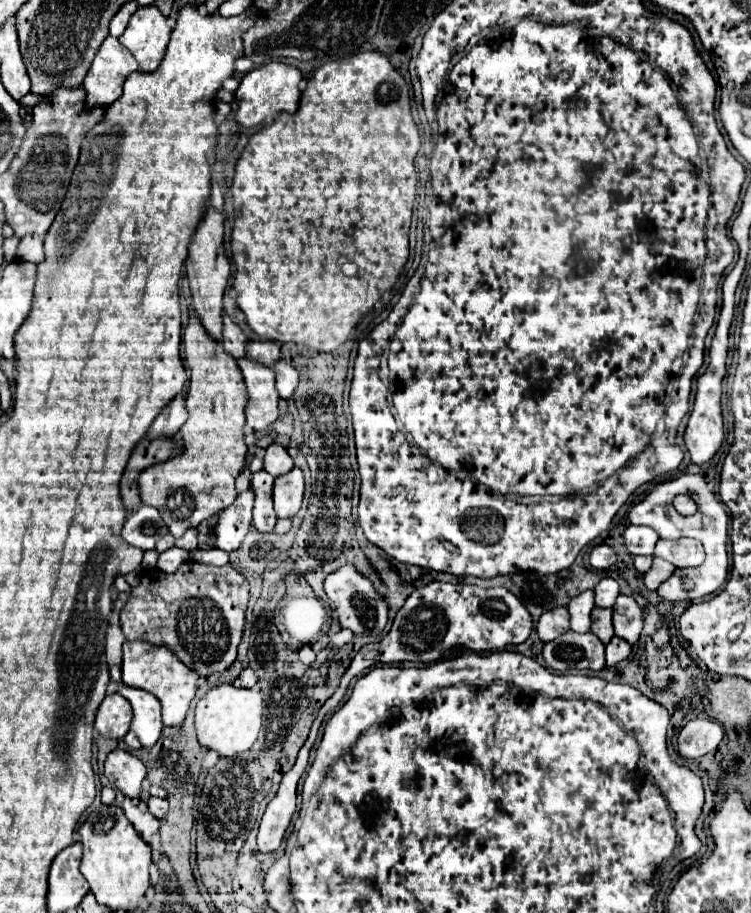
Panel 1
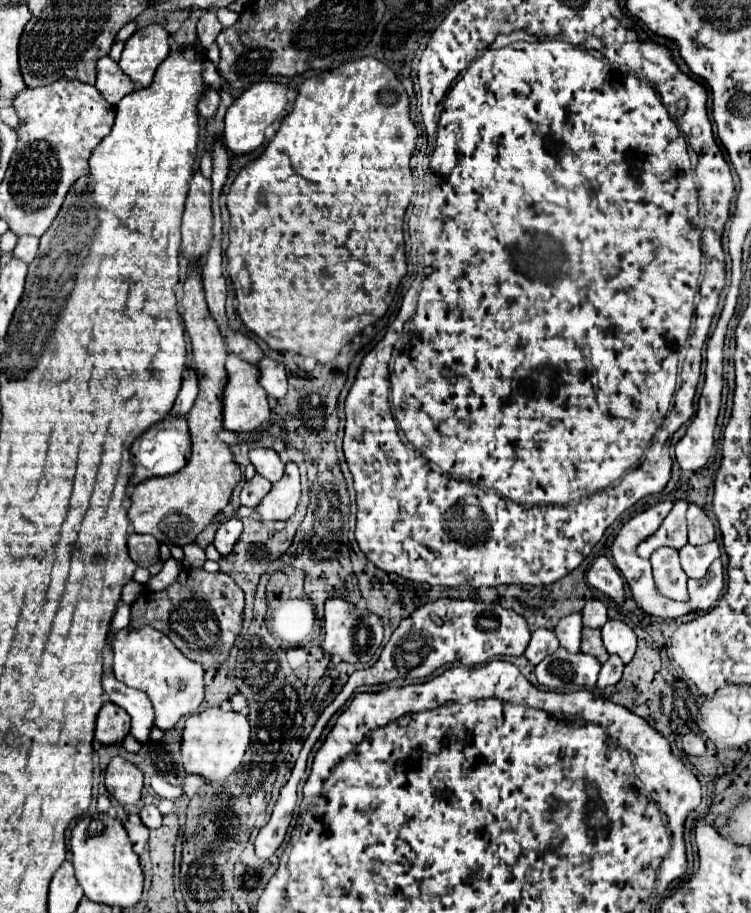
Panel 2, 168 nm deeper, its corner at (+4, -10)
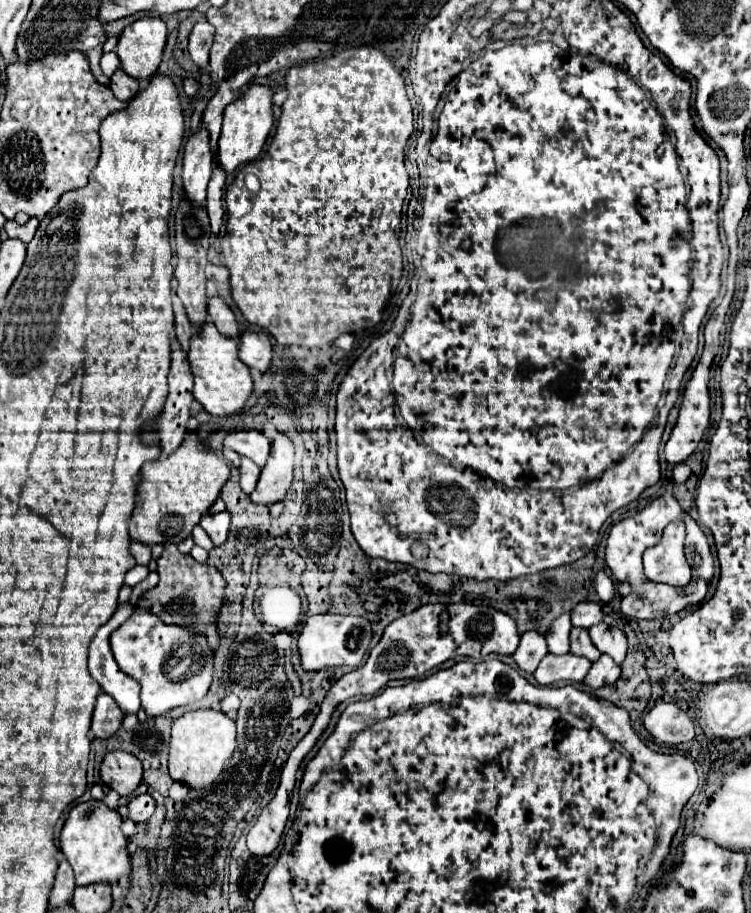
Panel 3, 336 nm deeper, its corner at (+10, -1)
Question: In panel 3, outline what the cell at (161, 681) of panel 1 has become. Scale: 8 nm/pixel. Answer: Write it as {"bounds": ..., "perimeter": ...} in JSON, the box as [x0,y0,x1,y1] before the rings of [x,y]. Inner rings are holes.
{"bounds":[111,609,213,717],"perimeter":[[[137,609],[125,623],[119,625],[119,629],[111,633],[111,649],[121,671],[141,683],[141,705],[149,717],[167,713],[173,707],[183,707],[193,701],[199,701],[209,691],[209,685],[213,679],[211,677],[213,651],[207,647],[205,635],[191,635],[189,631],[183,631],[181,627],[163,623],[159,617],[151,615],[149,611]]]}

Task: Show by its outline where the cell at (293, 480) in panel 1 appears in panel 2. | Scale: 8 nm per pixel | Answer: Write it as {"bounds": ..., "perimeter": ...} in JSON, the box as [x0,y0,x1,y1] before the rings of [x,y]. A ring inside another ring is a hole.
{"bounds":[255,462,301,522],"perimeter":[[[287,462],[283,478],[273,484],[271,492],[265,496],[265,500],[261,500],[261,504],[255,510],[267,522],[289,520],[295,514],[299,496],[301,496],[301,484],[299,484],[297,464]]]}

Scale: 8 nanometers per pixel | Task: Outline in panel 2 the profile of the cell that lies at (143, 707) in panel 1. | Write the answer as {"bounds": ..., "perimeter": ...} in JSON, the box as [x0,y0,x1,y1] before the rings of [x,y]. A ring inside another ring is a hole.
{"bounds":[103,666,153,744],"perimeter":[[[111,666],[103,668],[103,690],[109,696],[109,700],[117,706],[121,706],[129,716],[131,716],[131,736],[135,736],[141,744],[145,744],[149,740],[149,732],[153,726],[153,706],[147,700],[147,694],[137,690],[137,688],[129,688],[125,684],[121,684],[115,676]]]}

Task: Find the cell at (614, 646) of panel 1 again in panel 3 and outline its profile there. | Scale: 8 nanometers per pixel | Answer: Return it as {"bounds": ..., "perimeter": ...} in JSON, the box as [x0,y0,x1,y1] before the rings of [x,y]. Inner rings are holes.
{"bounds":[585,655,619,689],"perimeter":[[[601,655],[589,669],[587,677],[585,677],[585,683],[593,689],[597,687],[603,687],[603,685],[611,685],[619,679],[619,665],[609,657],[609,655]]]}

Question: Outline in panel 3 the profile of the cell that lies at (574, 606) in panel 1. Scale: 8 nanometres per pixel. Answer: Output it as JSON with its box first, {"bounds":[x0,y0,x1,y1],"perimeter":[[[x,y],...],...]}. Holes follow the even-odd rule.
{"bounds":[545,613,573,655],"perimeter":[[[569,613],[559,615],[559,617],[551,623],[549,631],[545,633],[547,645],[549,645],[549,651],[551,651],[551,653],[563,655],[563,653],[569,651],[569,631],[571,631],[571,627],[573,627],[573,625],[571,625]]]}

